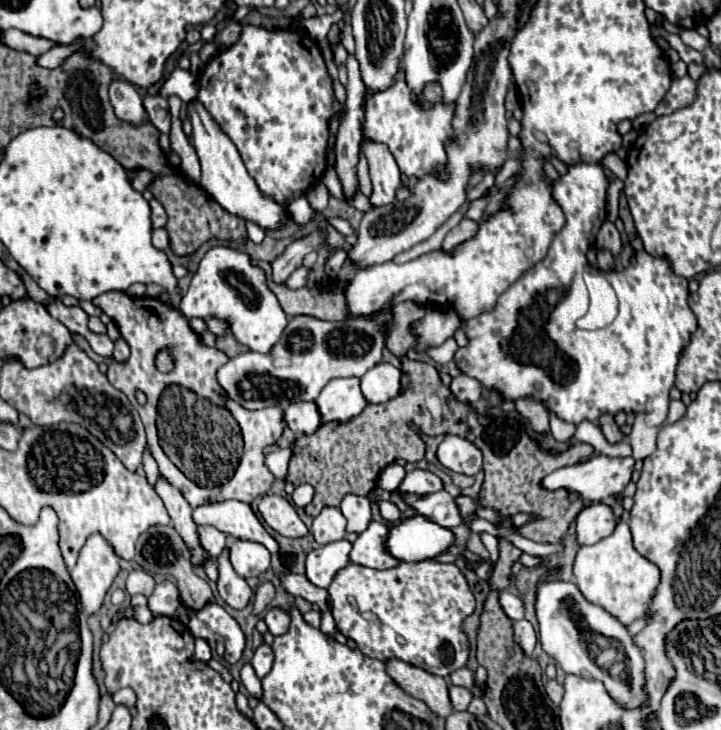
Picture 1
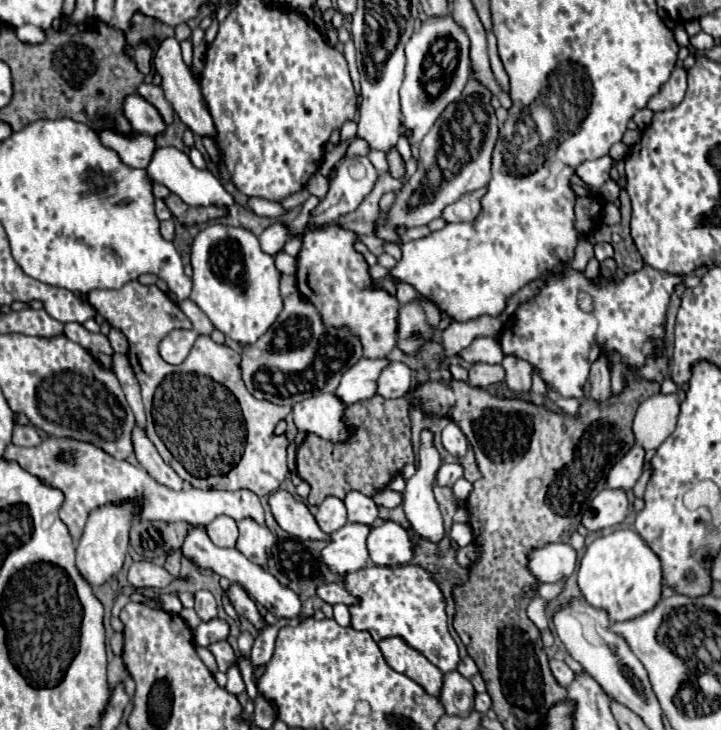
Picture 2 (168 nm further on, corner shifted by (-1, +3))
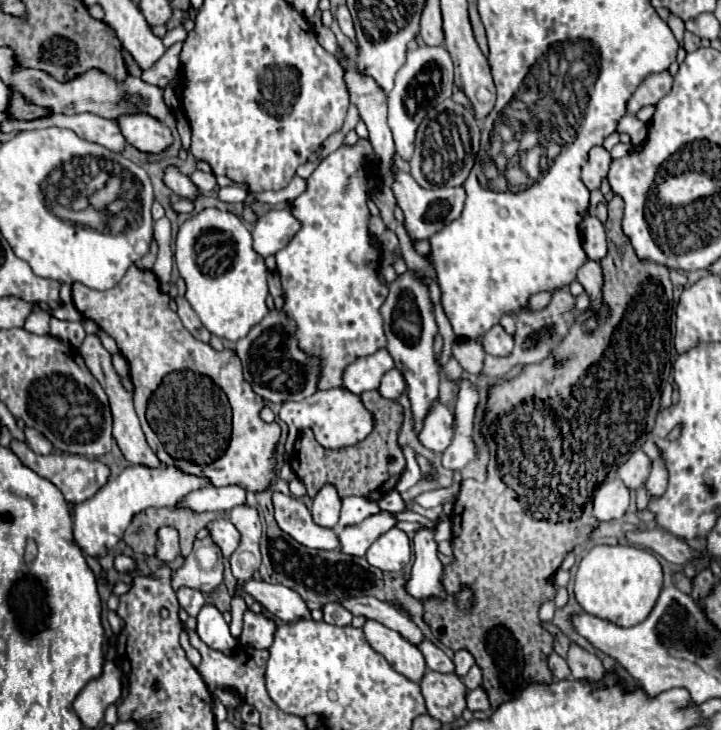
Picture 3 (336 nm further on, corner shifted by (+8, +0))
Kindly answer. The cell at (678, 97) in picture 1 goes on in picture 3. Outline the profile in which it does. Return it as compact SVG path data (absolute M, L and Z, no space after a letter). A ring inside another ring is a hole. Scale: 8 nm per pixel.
M668 71L648 75L638 85L638 89L634 91L634 95L628 99L626 111L628 113L638 113L646 105L656 105L670 91L670 87L672 87L672 75Z

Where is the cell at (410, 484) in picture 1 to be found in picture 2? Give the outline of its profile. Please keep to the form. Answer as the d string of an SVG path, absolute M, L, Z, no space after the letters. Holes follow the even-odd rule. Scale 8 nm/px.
M443 464L435 476L435 486L453 488L453 484L463 476L463 468L459 464Z

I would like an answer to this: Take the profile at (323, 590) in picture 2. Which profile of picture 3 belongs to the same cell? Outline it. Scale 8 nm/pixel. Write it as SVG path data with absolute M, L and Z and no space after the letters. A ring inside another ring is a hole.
M354 597L354 599L342 601L342 605L346 609L350 609L352 615L364 615L366 619L376 619L376 621L384 623L386 627L398 631L412 645L420 645L424 641L422 631L404 613L400 613L396 607L392 607L384 601L370 599L370 597Z

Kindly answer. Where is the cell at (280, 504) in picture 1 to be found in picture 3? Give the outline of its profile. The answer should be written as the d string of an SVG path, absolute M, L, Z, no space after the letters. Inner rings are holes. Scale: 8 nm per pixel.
M274 493L274 515L282 531L292 535L298 543L312 549L338 549L340 541L334 529L320 527L314 523L308 507L290 495Z

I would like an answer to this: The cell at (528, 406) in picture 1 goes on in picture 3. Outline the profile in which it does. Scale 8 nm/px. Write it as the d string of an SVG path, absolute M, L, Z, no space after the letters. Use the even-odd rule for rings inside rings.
M494 325L484 337L482 337L482 345L484 345L484 351L490 353L490 355L508 355L514 347L514 339L504 331L502 325Z

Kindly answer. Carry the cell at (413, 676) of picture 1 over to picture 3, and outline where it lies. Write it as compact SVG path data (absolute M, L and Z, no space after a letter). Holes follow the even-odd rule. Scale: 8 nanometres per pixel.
M368 619L362 629L370 647L378 651L396 673L402 673L404 677L416 683L422 679L422 675L426 673L426 663L424 655L416 645L406 641L400 633L372 619Z

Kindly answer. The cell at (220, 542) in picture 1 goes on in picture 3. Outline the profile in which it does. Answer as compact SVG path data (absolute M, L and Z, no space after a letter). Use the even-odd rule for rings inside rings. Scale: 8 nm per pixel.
M218 519L218 521L210 523L208 529L210 529L210 535L212 535L214 543L222 549L224 557L230 557L236 551L236 547L240 545L240 533L230 521Z

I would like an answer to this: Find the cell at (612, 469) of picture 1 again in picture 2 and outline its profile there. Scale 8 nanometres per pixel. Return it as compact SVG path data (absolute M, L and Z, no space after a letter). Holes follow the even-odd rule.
M635 444L623 458L619 458L607 472L607 488L631 490L643 472L643 448Z

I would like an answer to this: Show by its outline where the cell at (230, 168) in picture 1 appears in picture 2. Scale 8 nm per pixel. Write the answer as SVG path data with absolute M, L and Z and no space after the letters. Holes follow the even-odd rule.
M167 38L159 44L159 48L155 50L155 56L153 56L153 64L155 64L155 70L161 74L163 78L163 84L161 88L165 90L165 96L167 100L173 104L173 110L179 114L179 118L183 120L183 124L187 124L197 136L201 138L217 138L217 128L213 124L213 118L209 114L209 108L203 100L203 94L201 94L201 88L197 84L197 80L191 76L189 72L189 66L183 62L181 58L181 48L179 48L179 42L175 38Z

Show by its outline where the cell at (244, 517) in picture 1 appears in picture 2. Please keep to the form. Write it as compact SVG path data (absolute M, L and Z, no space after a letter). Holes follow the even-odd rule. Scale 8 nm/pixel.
M47 436L35 448L21 448L9 444L5 448L3 460L17 462L23 470L39 478L43 484L57 488L63 492L65 502L61 506L61 520L67 524L73 542L77 544L87 522L89 512L107 504L123 504L135 502L139 506L135 514L135 522L141 520L163 520L163 522L189 522L189 524L209 524L217 516L231 516L235 522L243 518L251 518L257 524L265 524L263 508L259 498L253 492L225 492L225 490L197 490L189 482L184 482L184 489L175 492L163 488L155 482L143 468L129 464L127 460L117 460L105 450L97 448L91 442L81 442L75 438L57 438Z

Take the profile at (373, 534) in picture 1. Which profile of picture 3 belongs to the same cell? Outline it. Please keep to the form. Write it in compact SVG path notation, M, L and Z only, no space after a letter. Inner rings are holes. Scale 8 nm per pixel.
M396 527L390 529L386 535L380 535L366 553L368 563L382 571L400 571L410 561L410 557L410 539Z

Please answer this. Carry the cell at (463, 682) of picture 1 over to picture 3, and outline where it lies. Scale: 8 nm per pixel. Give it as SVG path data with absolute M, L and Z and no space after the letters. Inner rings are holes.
M462 649L462 651L456 651L454 653L454 665L456 665L456 675L464 677L468 673L468 669L474 665L474 657L470 651Z

